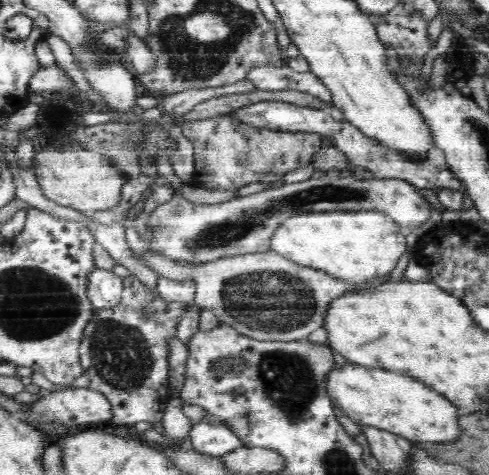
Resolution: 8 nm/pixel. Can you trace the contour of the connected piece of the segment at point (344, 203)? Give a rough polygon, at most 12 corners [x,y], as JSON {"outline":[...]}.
{"outline":[[407,182],[283,183],[149,213],[148,255],[200,267],[272,252],[302,215],[378,210],[408,230],[430,204]]}

